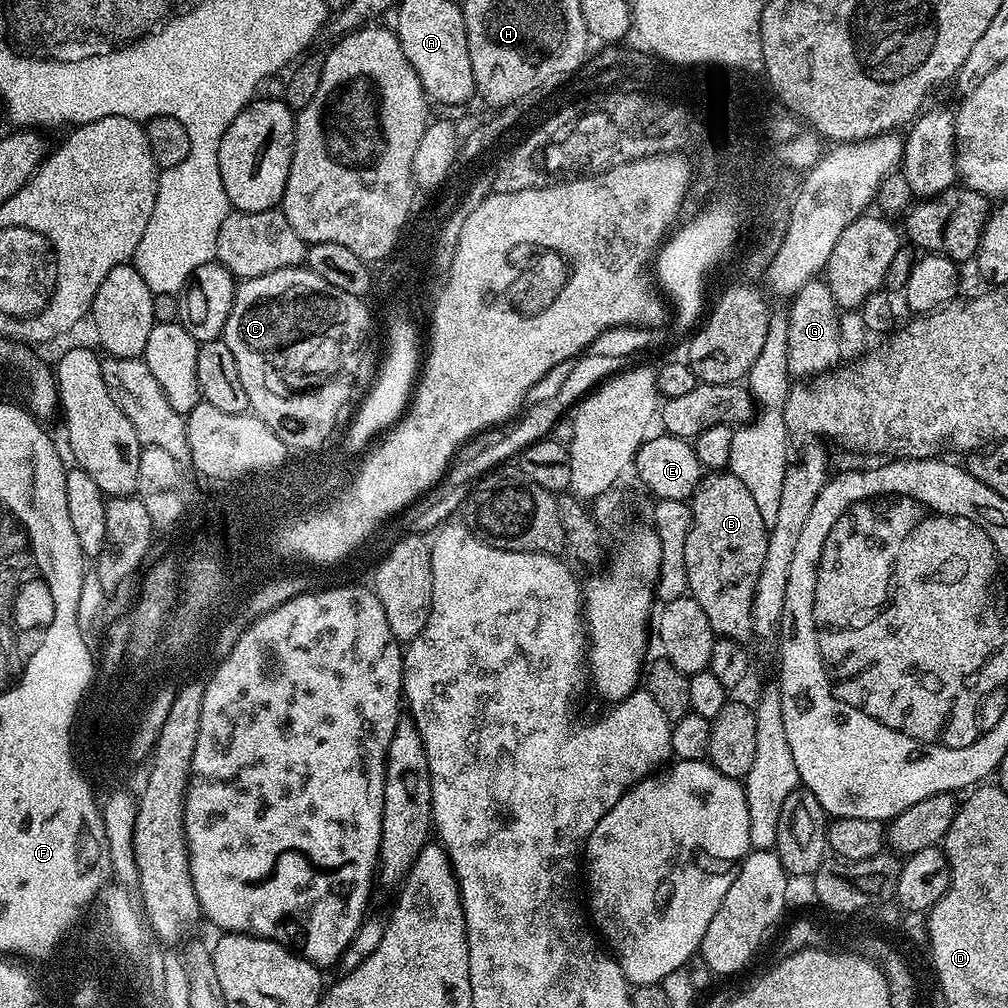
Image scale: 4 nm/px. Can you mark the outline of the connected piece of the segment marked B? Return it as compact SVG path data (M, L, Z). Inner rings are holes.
M712 470L701 475L700 485L694 490L690 501L692 525L686 534L686 578L688 579L687 595L702 606L715 635L721 640L739 640L748 642L753 639L752 603L758 586L758 574L762 574L762 562L766 562L768 545L768 527L762 522L762 513L754 502L750 490L742 478L727 470Z

